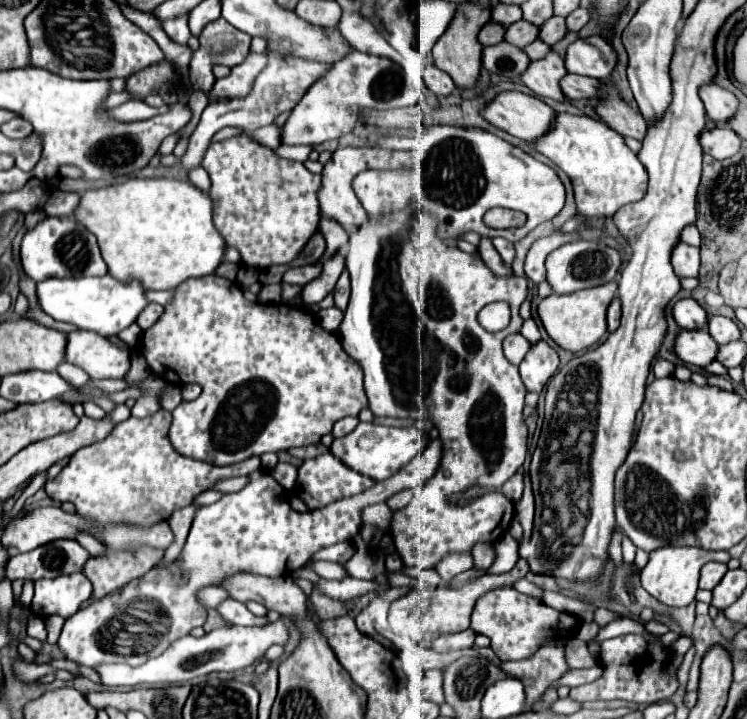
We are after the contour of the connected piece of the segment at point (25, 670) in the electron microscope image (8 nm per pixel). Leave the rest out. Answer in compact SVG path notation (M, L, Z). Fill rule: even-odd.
M16 661L14 663L14 671L22 681L34 681L44 677L46 673L56 671L56 667L52 665L38 665L38 663L26 663L26 661Z

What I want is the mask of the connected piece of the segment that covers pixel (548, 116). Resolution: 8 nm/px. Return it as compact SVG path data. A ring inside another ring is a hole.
M504 91L488 103L482 115L502 131L534 143L552 129L556 111L538 97L518 91Z

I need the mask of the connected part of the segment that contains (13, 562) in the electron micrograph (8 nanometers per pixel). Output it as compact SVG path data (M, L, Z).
M58 539L46 543L24 555L10 559L6 567L6 577L14 579L54 579L60 575L82 573L90 553L72 539Z

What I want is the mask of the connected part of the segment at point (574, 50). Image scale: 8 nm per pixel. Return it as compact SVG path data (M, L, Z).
M602 35L576 39L566 53L568 73L588 75L600 81L608 81L616 63L618 63L618 53Z

